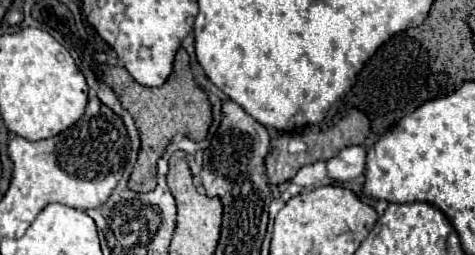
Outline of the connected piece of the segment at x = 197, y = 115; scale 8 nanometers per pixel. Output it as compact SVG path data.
M186 49L178 51L174 61L174 71L162 87L150 89L136 83L124 67L114 67L112 71L114 73L102 73L102 81L108 83L114 89L114 93L118 93L118 99L122 101L122 105L132 113L142 139L138 161L128 181L128 187L138 193L148 193L156 187L156 163L160 159L160 145L164 155L168 141L176 133L184 133L194 141L204 141L212 125L212 105L204 89L194 81L194 75L190 71L190 57Z

